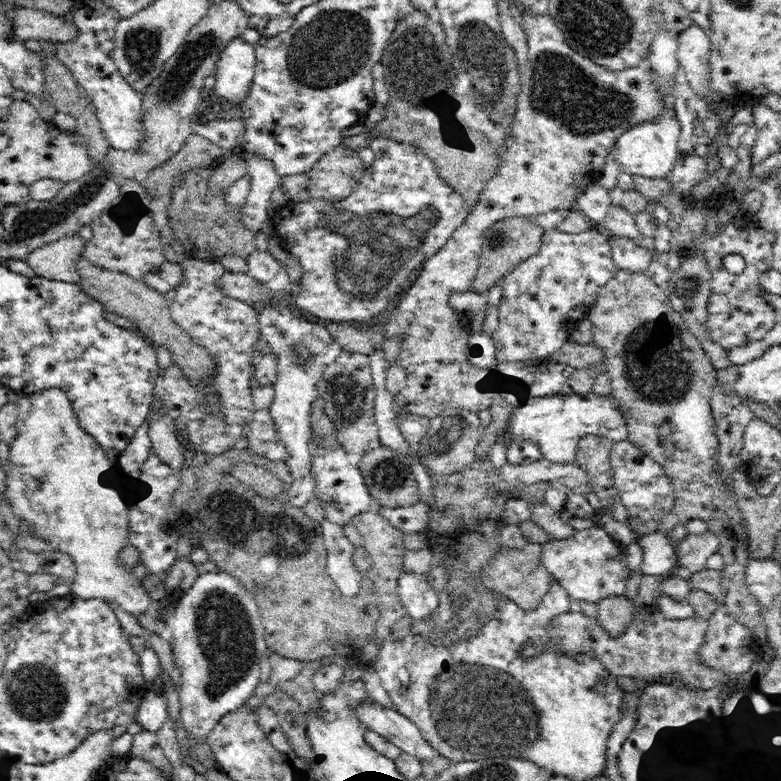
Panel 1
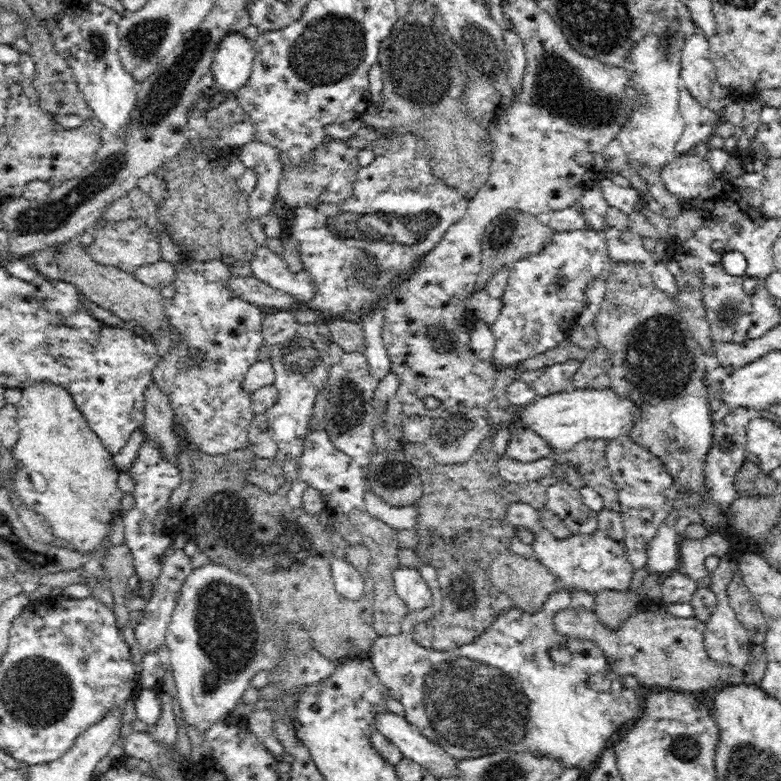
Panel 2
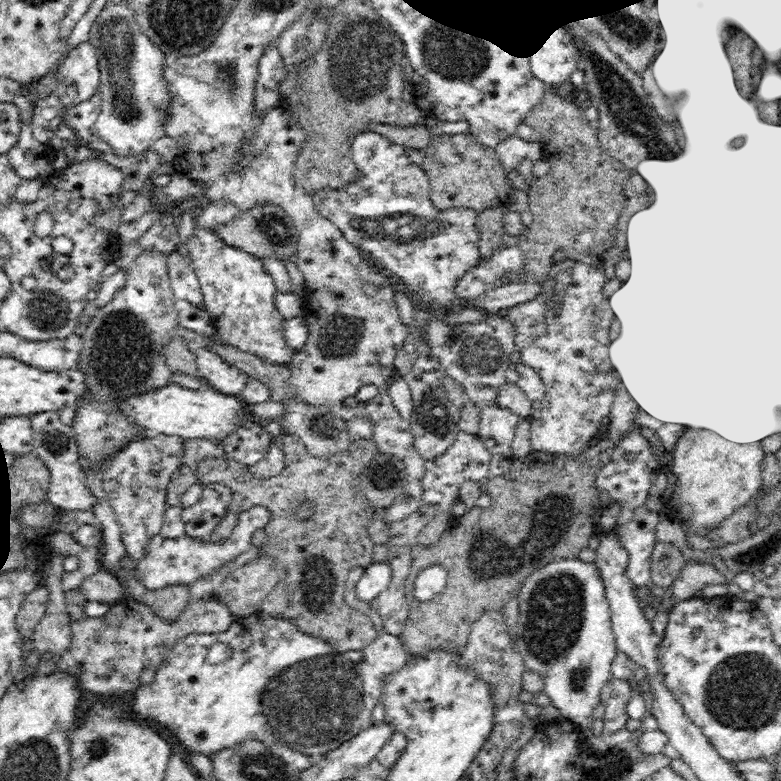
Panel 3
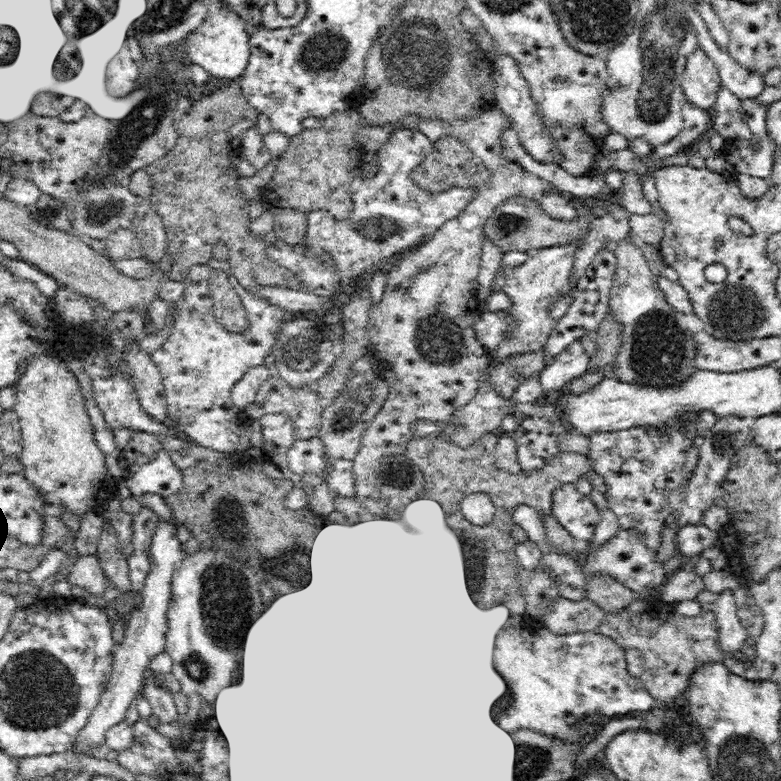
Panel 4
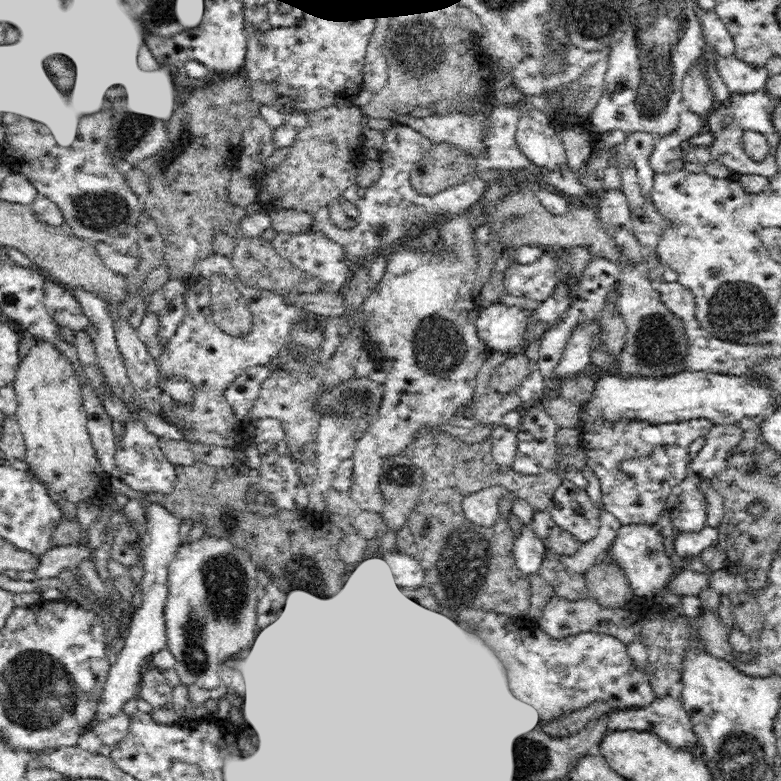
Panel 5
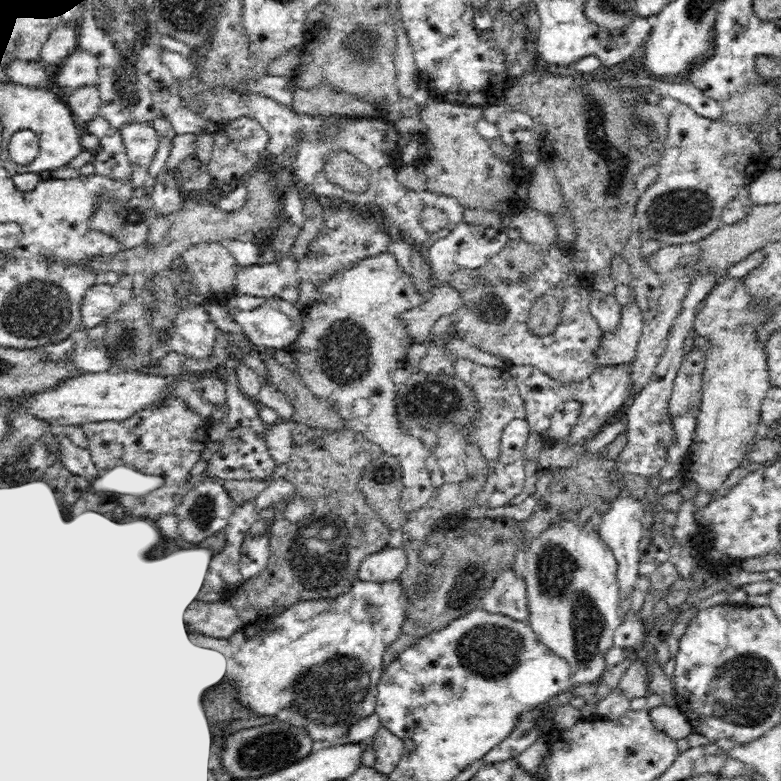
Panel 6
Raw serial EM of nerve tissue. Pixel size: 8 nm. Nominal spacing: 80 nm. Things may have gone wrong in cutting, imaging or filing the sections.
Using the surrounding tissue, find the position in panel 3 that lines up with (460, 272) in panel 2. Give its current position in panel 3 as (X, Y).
(320, 272)

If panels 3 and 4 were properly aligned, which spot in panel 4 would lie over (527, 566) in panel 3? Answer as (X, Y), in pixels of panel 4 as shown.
(253, 566)

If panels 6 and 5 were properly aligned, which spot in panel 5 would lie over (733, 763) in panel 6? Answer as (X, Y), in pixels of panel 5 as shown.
(47, 763)

